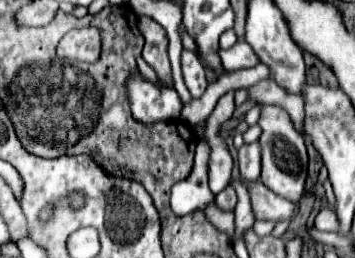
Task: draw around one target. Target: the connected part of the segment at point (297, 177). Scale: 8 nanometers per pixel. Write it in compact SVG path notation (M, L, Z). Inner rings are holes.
M262 104L258 126L262 128L260 134L260 148L262 148L262 174L260 182L264 186L274 186L274 192L282 198L288 198L290 202L298 202L304 194L304 182L306 182L306 168L308 168L308 156L306 156L306 144L304 136L294 130L292 120L288 112L280 106L268 106Z

